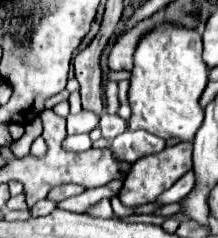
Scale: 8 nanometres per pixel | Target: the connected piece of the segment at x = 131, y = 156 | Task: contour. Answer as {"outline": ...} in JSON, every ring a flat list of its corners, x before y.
{"outline":[[127,130,123,134,119,134,113,142,111,142,111,152,119,162,127,162,133,164,135,160,161,152,165,148,165,140,161,140,159,136,153,136,145,130]]}

